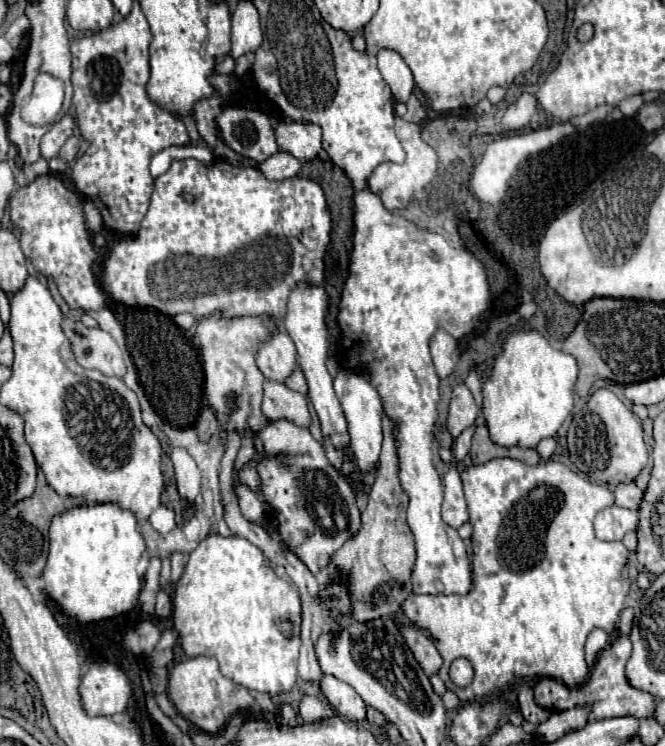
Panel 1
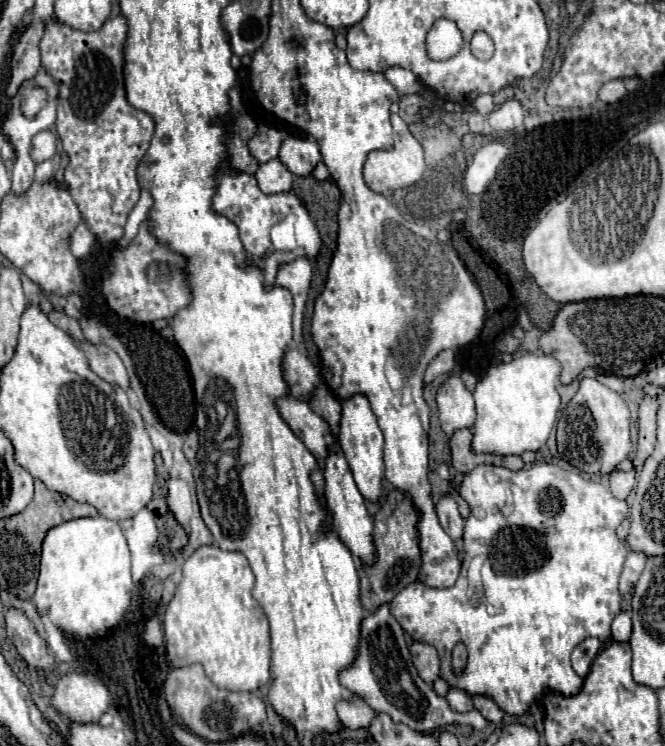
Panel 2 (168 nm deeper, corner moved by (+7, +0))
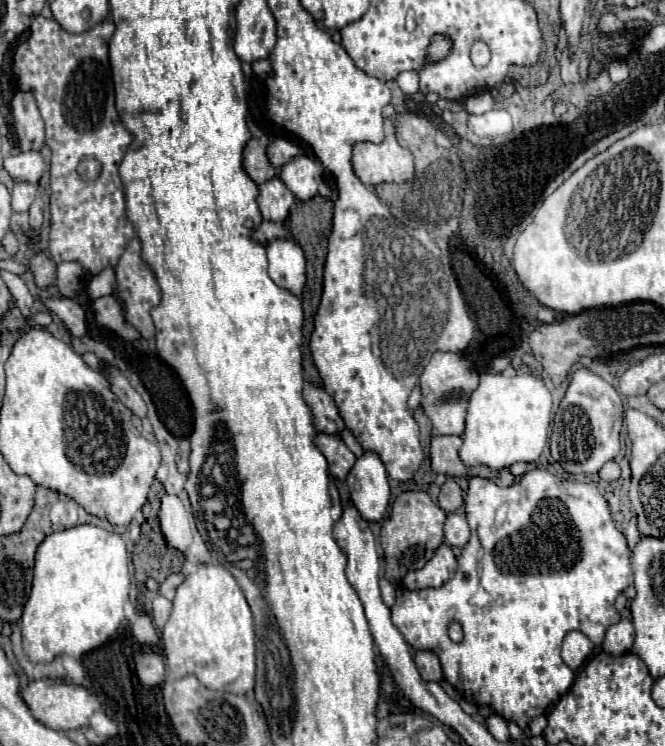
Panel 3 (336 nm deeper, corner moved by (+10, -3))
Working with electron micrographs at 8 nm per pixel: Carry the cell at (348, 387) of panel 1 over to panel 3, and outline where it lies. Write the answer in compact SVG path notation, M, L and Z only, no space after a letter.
M365 451L357 457L347 475L347 487L353 505L367 521L381 521L389 505L389 483L383 461L375 451Z

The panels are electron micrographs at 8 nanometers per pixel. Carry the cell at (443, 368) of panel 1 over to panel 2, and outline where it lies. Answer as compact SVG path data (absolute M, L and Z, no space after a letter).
M444 350L438 354L438 358L426 368L426 374L424 374L424 382L430 384L434 378L450 372L456 364L456 358L454 358L454 352L452 350Z

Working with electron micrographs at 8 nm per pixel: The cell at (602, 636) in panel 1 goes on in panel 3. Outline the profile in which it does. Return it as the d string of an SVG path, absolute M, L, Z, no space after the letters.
M571 631L569 635L565 635L563 639L563 647L561 647L561 657L563 661L577 671L579 667L583 667L583 663L587 661L587 657L593 651L593 643L579 631Z

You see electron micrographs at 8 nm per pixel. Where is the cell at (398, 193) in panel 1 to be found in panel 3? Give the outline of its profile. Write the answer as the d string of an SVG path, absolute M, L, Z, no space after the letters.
M385 121L385 141L379 145L357 143L353 149L353 169L365 185L405 183L415 173L415 161L409 149L399 147L393 123Z

